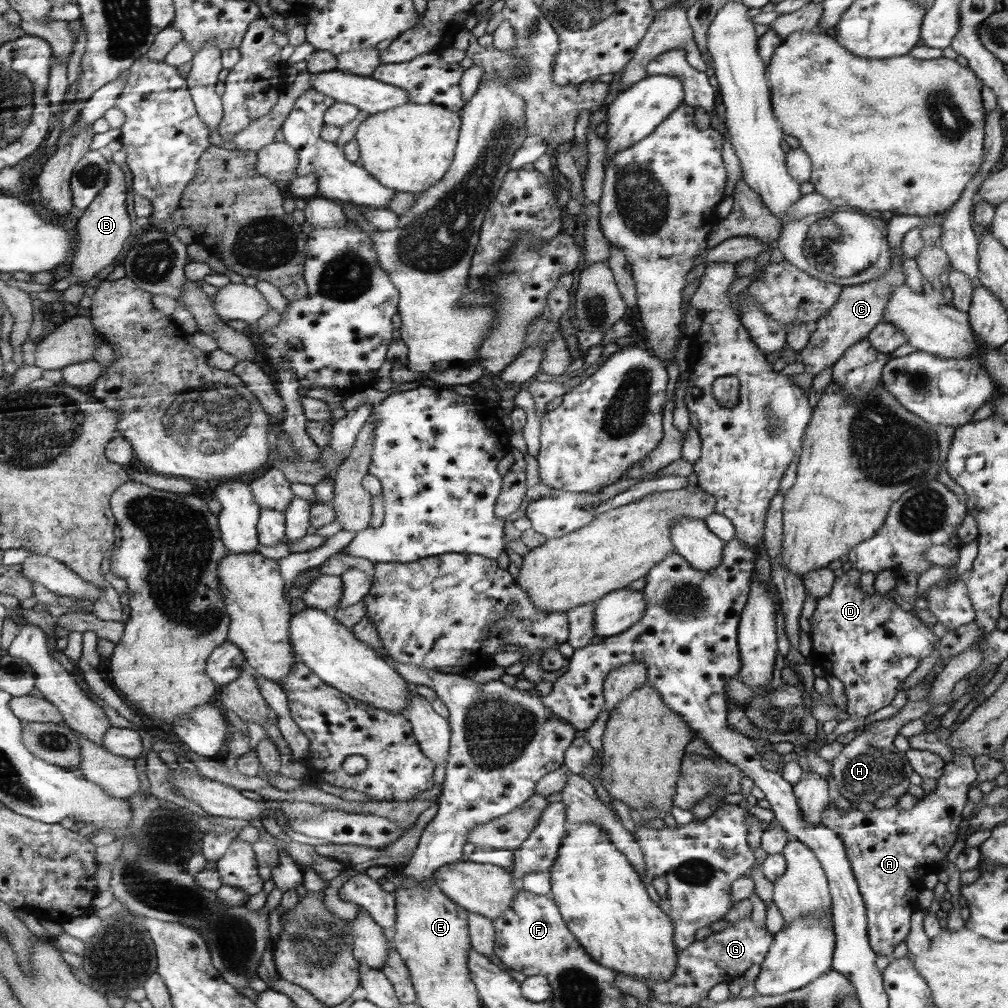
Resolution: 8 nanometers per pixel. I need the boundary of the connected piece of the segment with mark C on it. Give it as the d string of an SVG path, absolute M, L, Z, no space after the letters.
M893 249L892 253L894 268L890 270L890 274L886 274L884 278L878 278L874 282L862 284L862 286L844 288L836 305L815 322L816 331L810 335L808 344L800 354L800 360L806 366L806 372L811 372L815 376L825 368L830 368L844 354L845 350L848 350L861 338L868 337L870 332L882 322L894 285L902 285L905 282L902 258L894 253Z

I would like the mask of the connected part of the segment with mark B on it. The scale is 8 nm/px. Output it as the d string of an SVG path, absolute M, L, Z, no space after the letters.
M110 160L108 176L105 189L98 193L97 199L89 208L86 208L78 220L78 246L74 251L72 269L70 269L71 277L76 277L78 282L88 282L94 278L96 272L110 266L114 262L114 258L122 252L122 248L128 242L130 232L132 232L132 224L130 224L132 220L126 210L128 184L126 184L122 168L112 160Z

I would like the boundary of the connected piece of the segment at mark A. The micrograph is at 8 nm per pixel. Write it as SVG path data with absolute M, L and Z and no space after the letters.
M953 752L953 755L952 762L945 764L945 771L937 779L936 789L926 794L923 799L919 799L915 807L910 810L900 810L894 806L888 809L874 807L868 812L852 808L848 813L841 813L839 806L831 802L821 818L821 823L843 840L849 864L864 900L869 943L876 954L891 957L894 948L906 939L910 932L910 916L918 908L917 896L920 894L920 890L913 888L923 888L923 877L926 874L938 873L942 870L939 860L947 856L957 840L960 821L964 820L961 812L966 806L967 792L972 782L976 781L977 773L974 760L970 756L956 752Z

